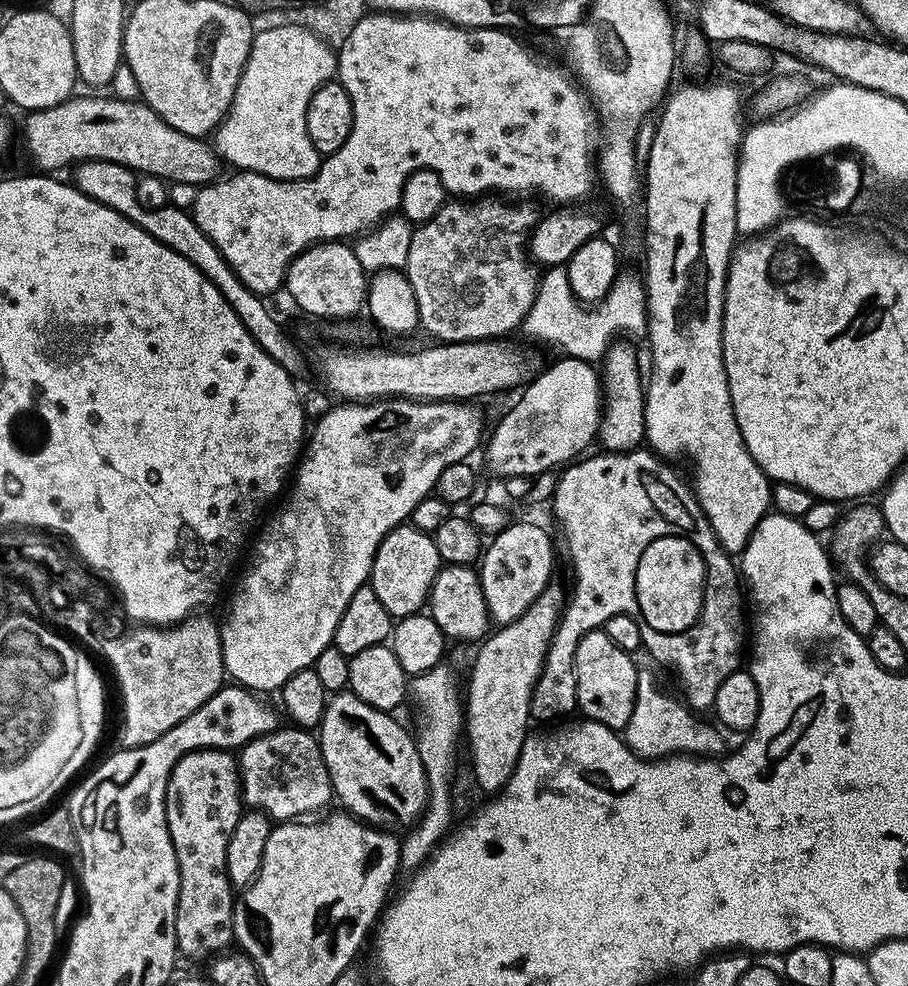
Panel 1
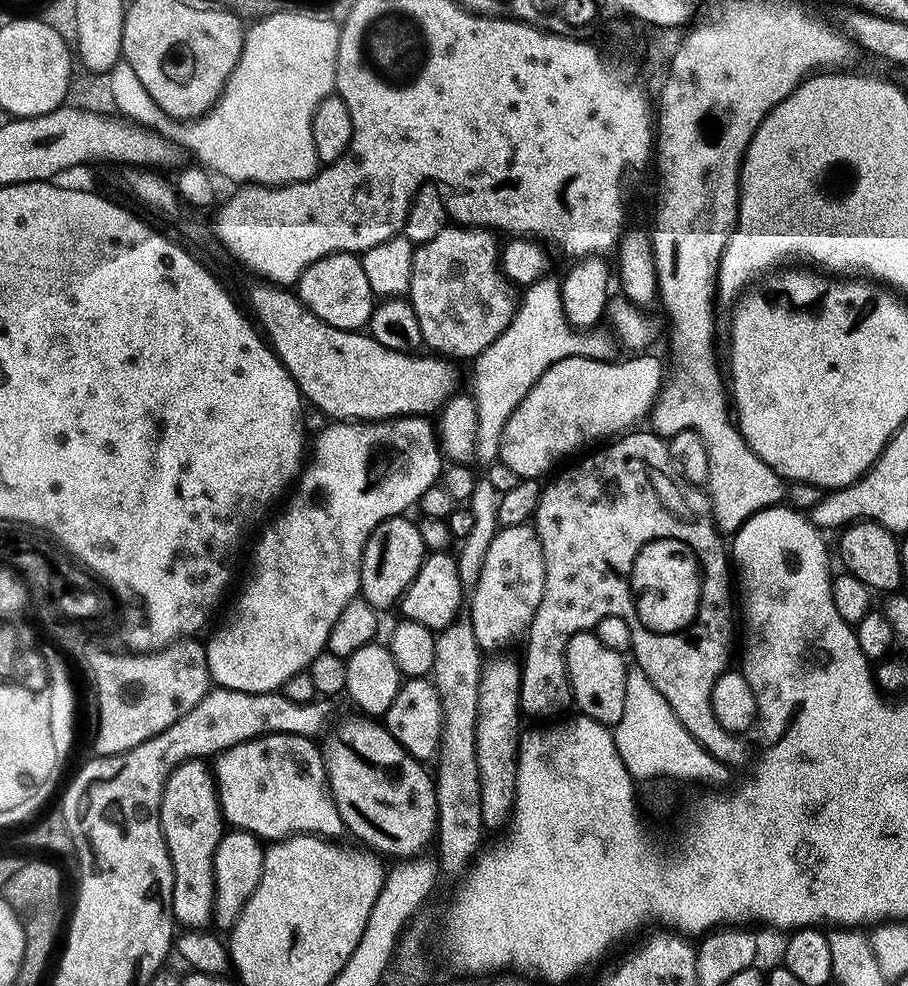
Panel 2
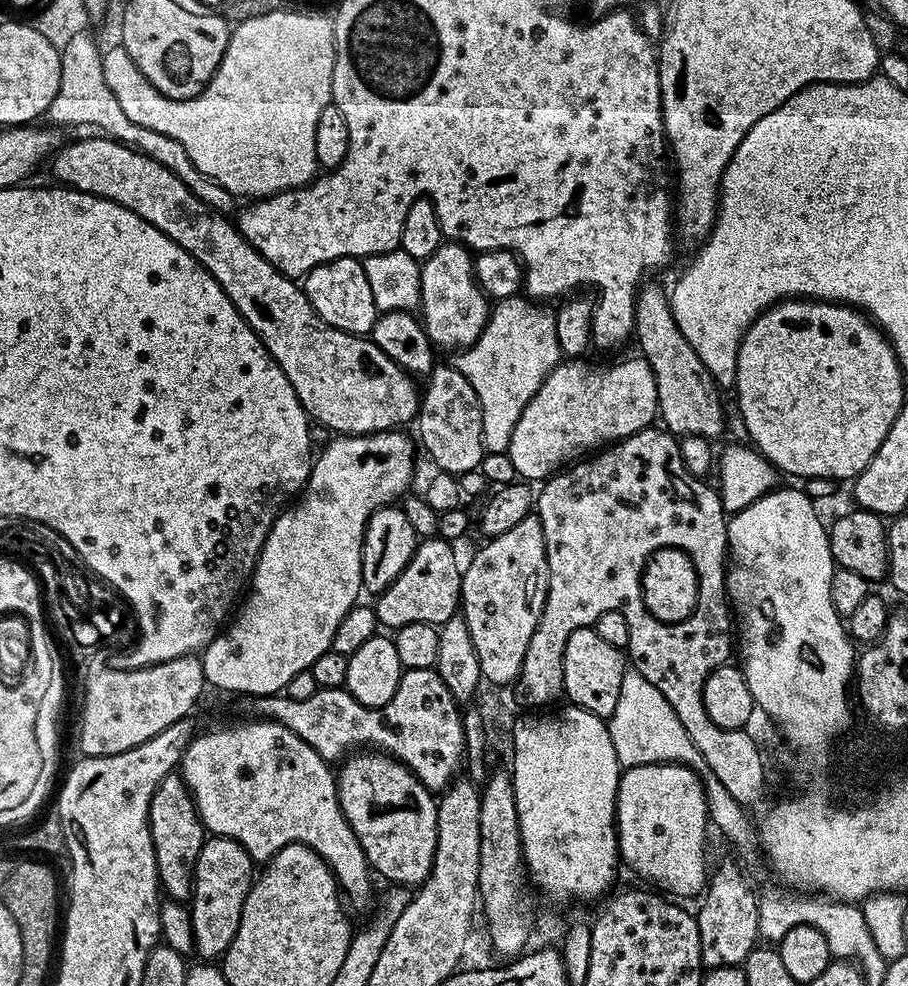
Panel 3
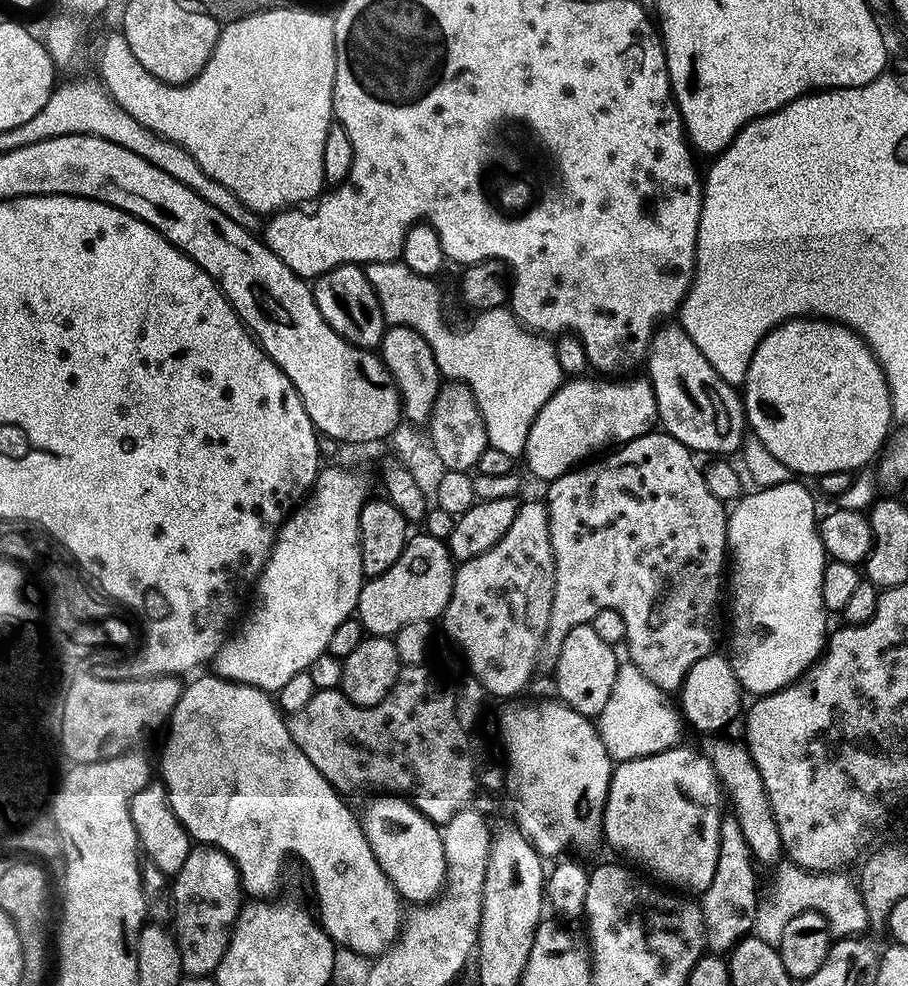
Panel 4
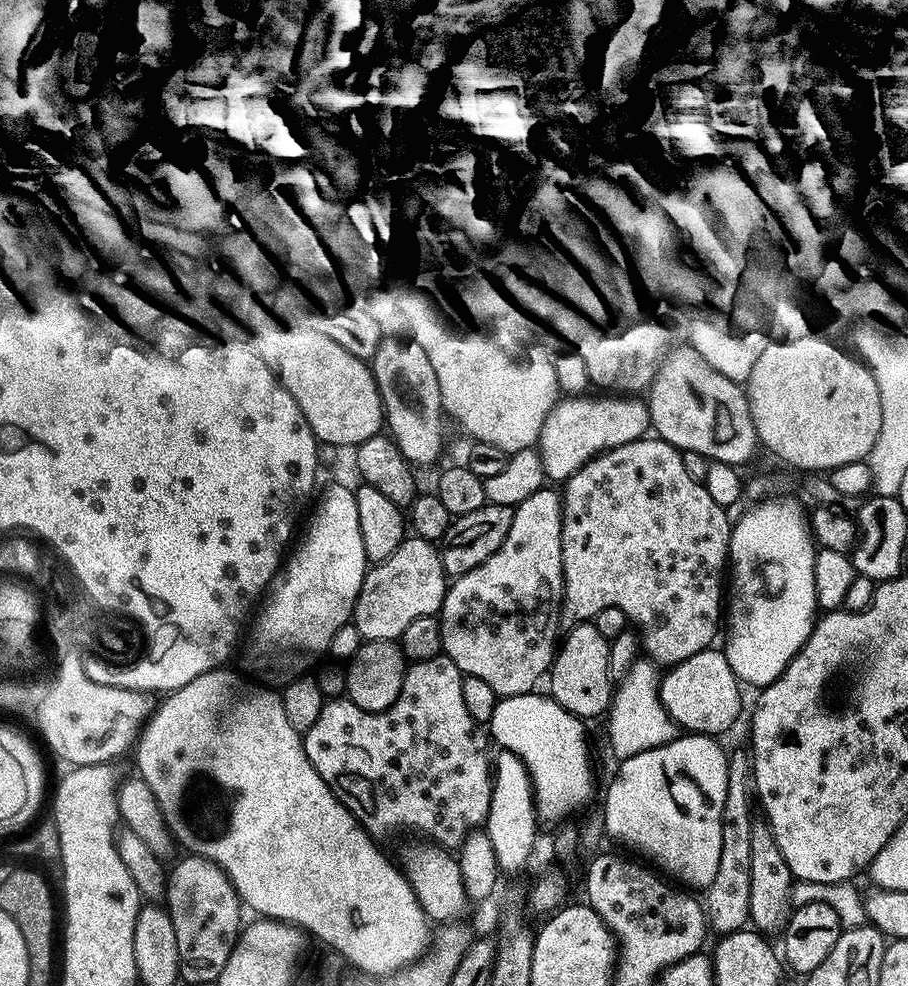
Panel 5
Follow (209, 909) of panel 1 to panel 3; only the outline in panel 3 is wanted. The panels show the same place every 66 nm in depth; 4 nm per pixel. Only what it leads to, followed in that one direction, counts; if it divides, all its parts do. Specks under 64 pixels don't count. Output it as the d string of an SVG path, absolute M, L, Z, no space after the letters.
M169 774L158 786L150 802L148 825L163 891L175 901L187 901L192 895L192 874L196 870L196 859L206 839L206 829L200 823L191 792L179 775Z

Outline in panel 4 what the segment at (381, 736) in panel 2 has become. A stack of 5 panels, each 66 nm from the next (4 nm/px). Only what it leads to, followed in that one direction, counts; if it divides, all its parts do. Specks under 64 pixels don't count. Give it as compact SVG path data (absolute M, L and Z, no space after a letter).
M376 794L373 797L362 811L362 823L370 850L374 850L374 858L378 858L378 866L382 866L401 901L408 903L409 900L412 906L432 903L445 886L443 831L403 795Z

